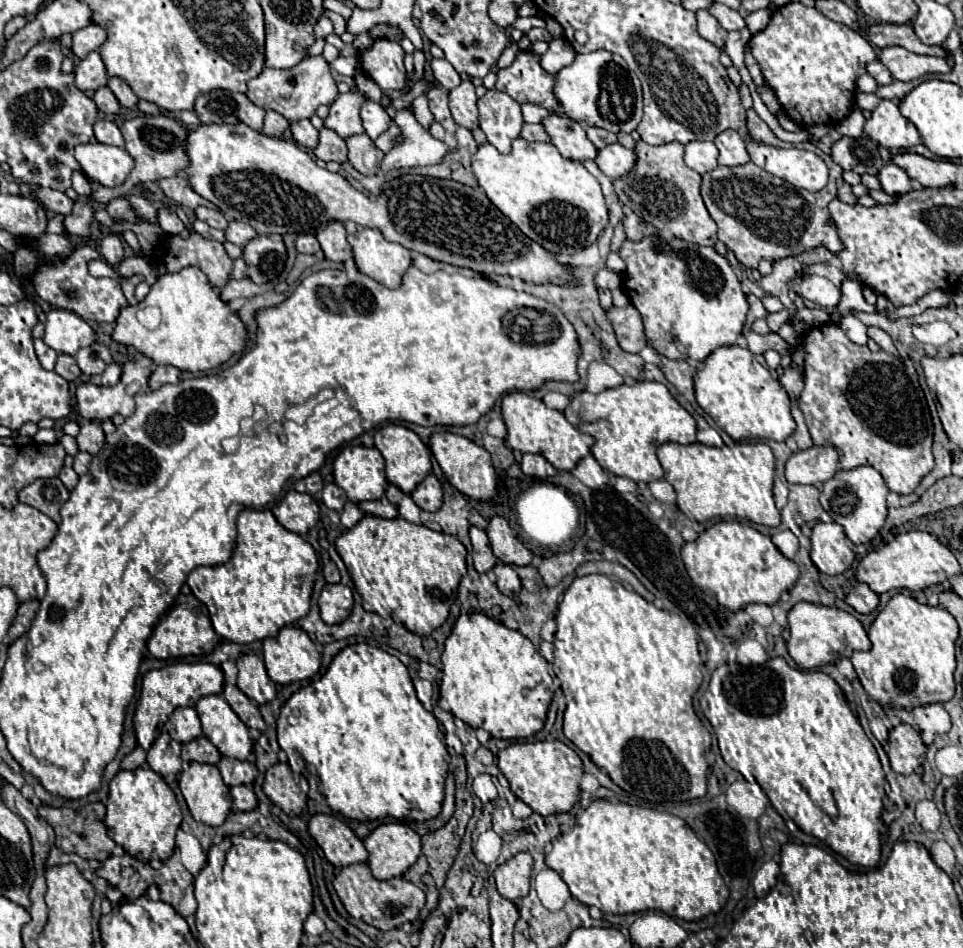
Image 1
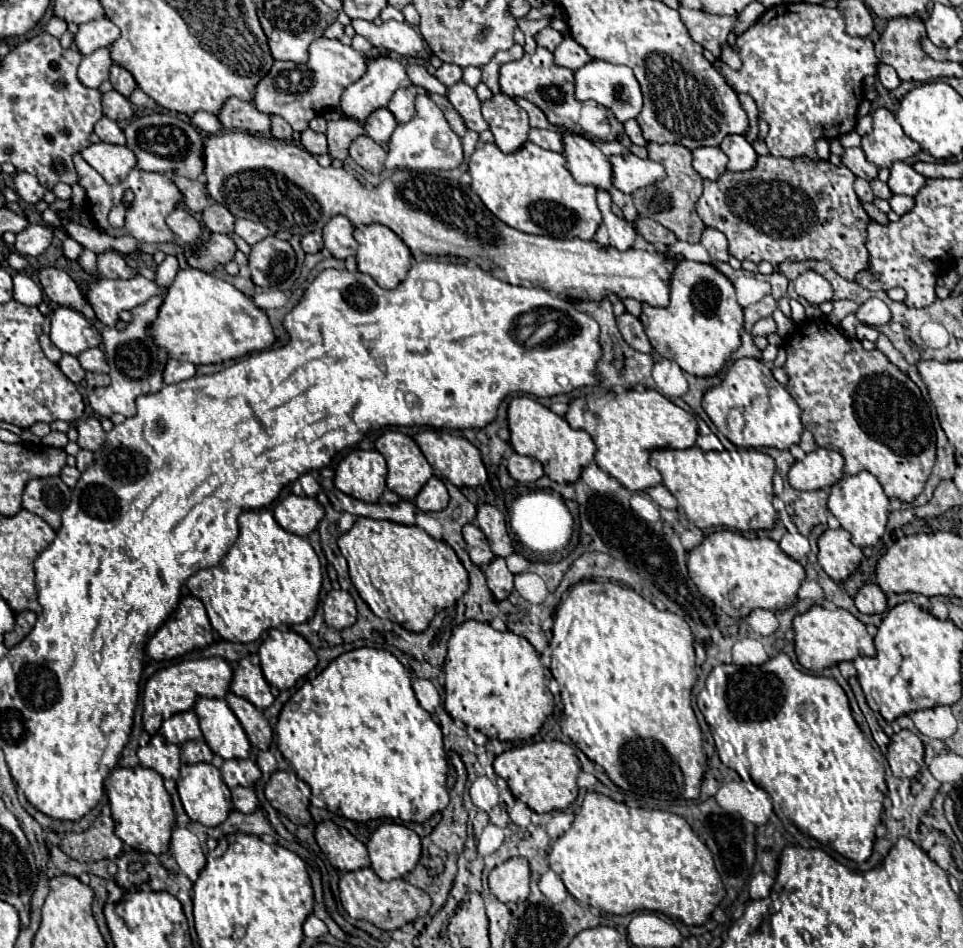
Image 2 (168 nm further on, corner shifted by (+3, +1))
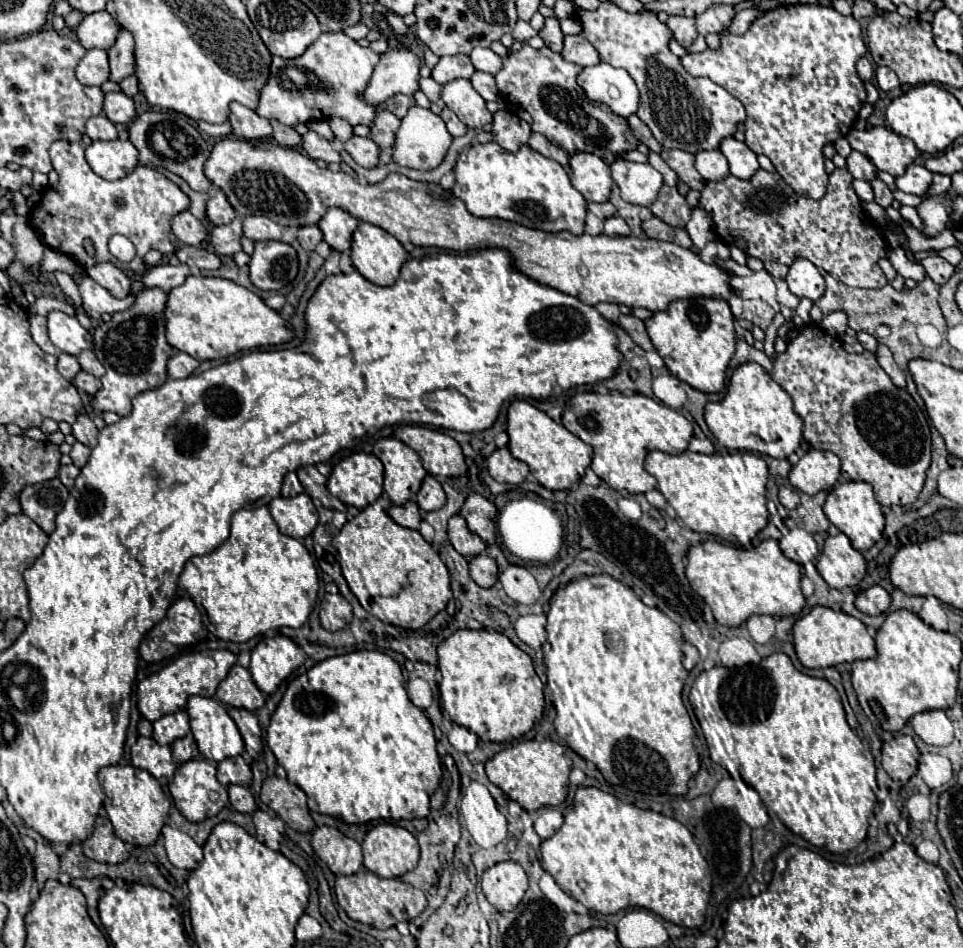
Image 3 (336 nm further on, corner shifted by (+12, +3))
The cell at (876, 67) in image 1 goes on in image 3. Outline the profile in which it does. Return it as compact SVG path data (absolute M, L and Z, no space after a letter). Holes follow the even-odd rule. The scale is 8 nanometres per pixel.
M878 67L876 69L876 81L878 81L878 87L884 89L884 91L900 87L900 81L898 81L896 73L892 69L888 69L888 67Z

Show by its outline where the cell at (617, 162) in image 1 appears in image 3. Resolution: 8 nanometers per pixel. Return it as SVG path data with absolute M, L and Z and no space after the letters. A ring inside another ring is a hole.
M616 159L612 165L612 179L620 189L620 197L628 203L648 207L662 187L662 175L650 163L632 163Z

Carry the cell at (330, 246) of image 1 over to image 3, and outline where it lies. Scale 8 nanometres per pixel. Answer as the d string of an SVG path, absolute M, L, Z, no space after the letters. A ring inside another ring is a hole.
M328 209L326 215L320 219L318 227L320 227L322 235L324 235L324 241L334 251L348 253L352 233L358 227L358 221L350 213L344 213L342 209Z

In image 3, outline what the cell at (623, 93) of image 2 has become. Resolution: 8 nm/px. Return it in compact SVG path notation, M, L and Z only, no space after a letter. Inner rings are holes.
M608 63L584 67L578 75L578 85L594 103L604 103L612 113L628 117L638 109L638 89L634 79L624 69Z

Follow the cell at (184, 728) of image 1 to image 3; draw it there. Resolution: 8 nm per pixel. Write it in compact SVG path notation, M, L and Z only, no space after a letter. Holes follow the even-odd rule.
M186 711L164 715L158 721L154 721L152 725L154 725L154 735L152 737L156 739L158 745L172 745L176 739L184 737L190 731Z

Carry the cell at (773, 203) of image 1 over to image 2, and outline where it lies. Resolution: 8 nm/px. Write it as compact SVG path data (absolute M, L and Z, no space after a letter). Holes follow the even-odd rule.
M759 157L757 167L745 173L723 173L717 181L703 183L703 195L697 201L697 213L707 227L719 229L729 241L729 253L739 261L769 261L771 265L783 261L825 261L835 273L847 281L855 275L869 271L869 253L865 247L865 231L869 215L865 213L859 197L853 191L855 175L847 167L835 167L829 161L817 165L805 159L785 157Z

